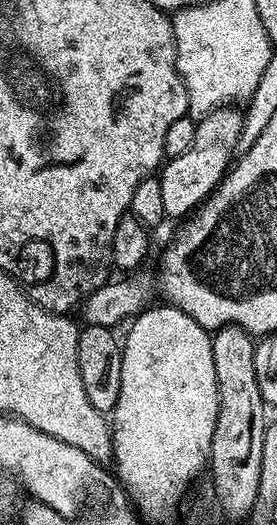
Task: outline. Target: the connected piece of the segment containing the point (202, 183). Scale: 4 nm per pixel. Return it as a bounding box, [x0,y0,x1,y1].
[158,107,243,218]

